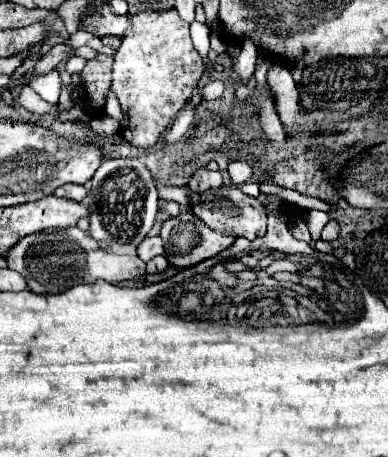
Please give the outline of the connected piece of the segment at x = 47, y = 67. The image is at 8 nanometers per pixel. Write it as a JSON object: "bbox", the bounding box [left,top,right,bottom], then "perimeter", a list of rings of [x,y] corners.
{"bbox":[32,44,70,74],"perimeter":[[[56,44],[48,54],[44,54],[40,60],[38,60],[38,66],[34,68],[32,74],[48,74],[50,70],[56,70],[66,58],[70,56],[70,46],[68,44]]]}

